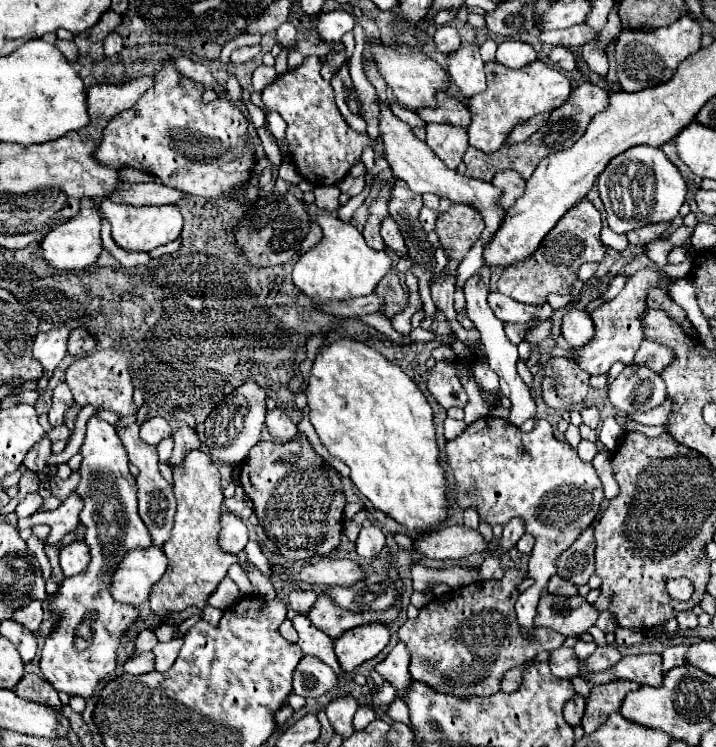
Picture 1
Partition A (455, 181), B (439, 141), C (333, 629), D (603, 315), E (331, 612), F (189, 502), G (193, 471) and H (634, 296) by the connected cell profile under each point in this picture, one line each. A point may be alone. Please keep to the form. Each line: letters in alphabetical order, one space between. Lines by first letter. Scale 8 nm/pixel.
A
B
C E
D H
F G

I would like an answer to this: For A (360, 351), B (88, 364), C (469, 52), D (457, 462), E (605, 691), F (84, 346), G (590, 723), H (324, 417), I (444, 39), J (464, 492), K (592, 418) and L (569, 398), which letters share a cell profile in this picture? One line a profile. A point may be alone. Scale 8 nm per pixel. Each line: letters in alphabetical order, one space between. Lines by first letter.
A H
B
C
D J
E G
F
I
K
L

